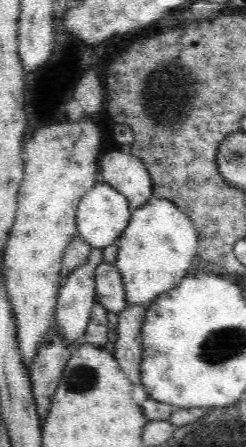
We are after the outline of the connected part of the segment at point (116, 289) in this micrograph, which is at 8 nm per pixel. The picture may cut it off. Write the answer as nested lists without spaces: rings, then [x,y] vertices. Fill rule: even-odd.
[[[101,263],[97,266],[94,277],[96,302],[115,313],[128,306],[125,284],[116,264]]]

